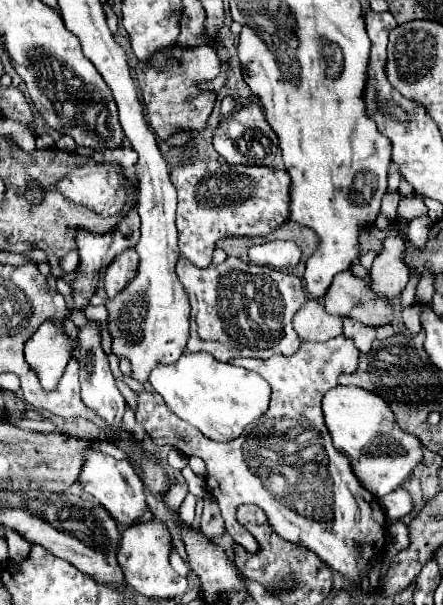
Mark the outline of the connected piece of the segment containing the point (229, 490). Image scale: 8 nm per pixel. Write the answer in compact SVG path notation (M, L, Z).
M339 335L325 343L301 343L299 351L291 357L273 355L271 359L265 359L265 361L237 359L231 363L259 373L273 389L271 405L267 413L257 421L253 421L253 425L245 427L241 437L237 437L235 441L219 443L205 437L199 429L191 427L187 421L177 419L177 415L167 409L159 393L149 393L149 391L141 393L137 399L137 411L135 411L137 423L143 425L143 429L153 439L155 445L171 445L185 455L197 455L205 461L207 491L219 501L227 533L235 539L237 545L245 547L251 553L255 553L259 547L253 535L245 535L245 531L241 531L241 525L233 525L233 521L237 521L235 519L237 507L243 503L255 503L267 513L275 533L279 533L283 539L295 545L311 549L313 553L319 555L319 559L323 559L327 565L343 573L349 581L359 583L359 575L371 569L371 563L369 563L371 557L375 553L381 553L385 547L385 537L383 537L385 513L381 509L381 503L377 503L377 497L373 497L365 487L361 487L359 479L355 477L349 465L349 459L333 447L329 431L323 421L323 409L321 409L323 395L329 389L339 385L339 377L351 375L357 371L359 349L353 345L353 339Z

